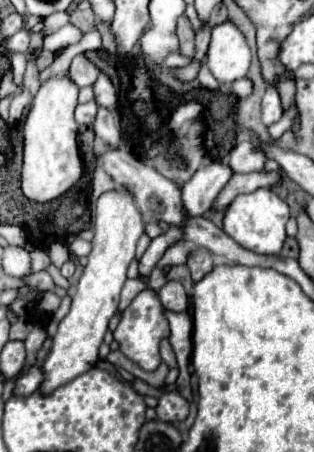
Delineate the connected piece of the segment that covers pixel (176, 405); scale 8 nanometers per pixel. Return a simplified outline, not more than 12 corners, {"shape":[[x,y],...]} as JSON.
{"shape":[[176,390],[158,398],[156,414],[164,422],[184,422],[188,400]]}

